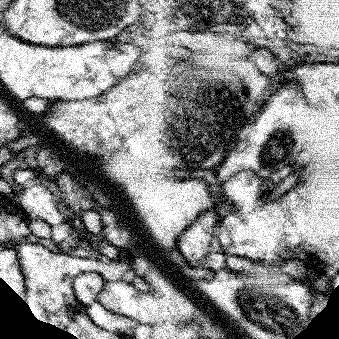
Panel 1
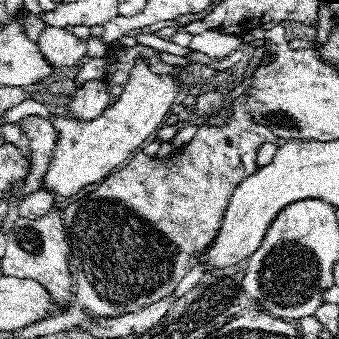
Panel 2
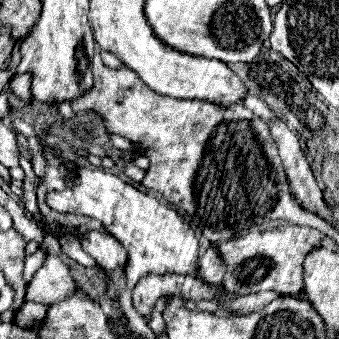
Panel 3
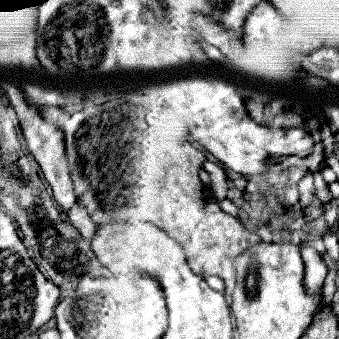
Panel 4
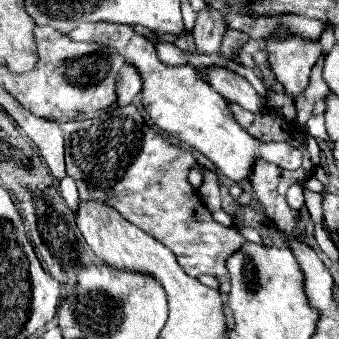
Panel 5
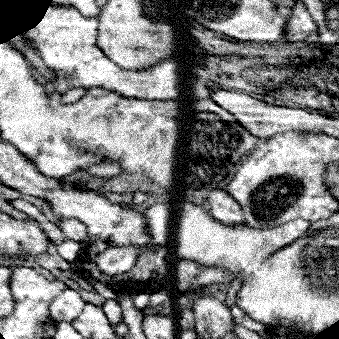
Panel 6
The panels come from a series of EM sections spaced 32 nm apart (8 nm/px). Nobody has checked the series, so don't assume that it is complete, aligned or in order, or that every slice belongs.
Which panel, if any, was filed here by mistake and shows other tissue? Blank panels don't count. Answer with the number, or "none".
none

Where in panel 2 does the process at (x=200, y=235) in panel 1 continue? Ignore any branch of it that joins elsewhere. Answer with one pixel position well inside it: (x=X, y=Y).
(x=43, y=135)

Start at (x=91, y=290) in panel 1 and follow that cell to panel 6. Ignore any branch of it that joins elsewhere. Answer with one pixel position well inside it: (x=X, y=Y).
(x=65, y=307)

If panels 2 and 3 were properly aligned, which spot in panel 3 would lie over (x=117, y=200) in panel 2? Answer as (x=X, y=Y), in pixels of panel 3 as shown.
(x=192, y=184)

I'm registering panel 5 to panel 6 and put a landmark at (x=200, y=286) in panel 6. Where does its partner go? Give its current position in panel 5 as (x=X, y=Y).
(x=201, y=56)

